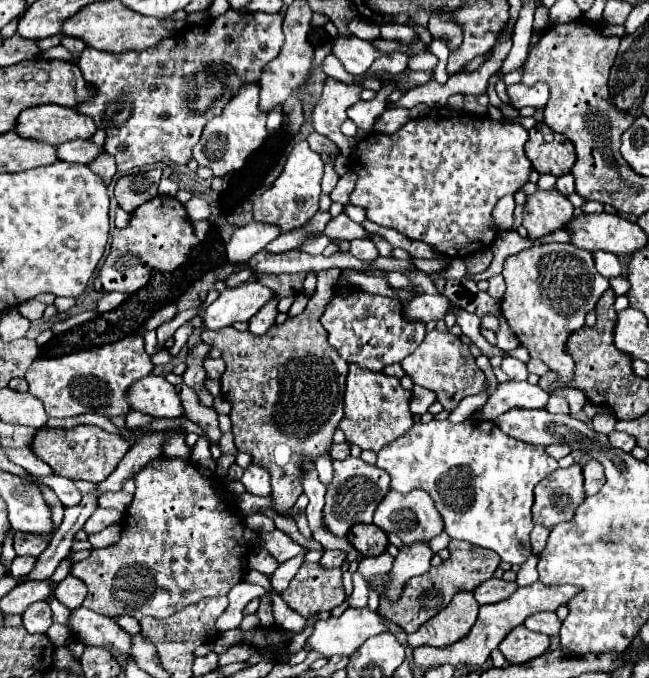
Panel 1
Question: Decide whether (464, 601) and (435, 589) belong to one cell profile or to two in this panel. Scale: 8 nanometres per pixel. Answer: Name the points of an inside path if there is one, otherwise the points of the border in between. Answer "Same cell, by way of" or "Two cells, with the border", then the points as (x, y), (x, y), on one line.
Two cells, with the border (408, 634), (414, 633), (424, 622), (427, 622), (438, 612), (444, 610), (452, 601), (454, 594), (463, 591), (473, 592)

